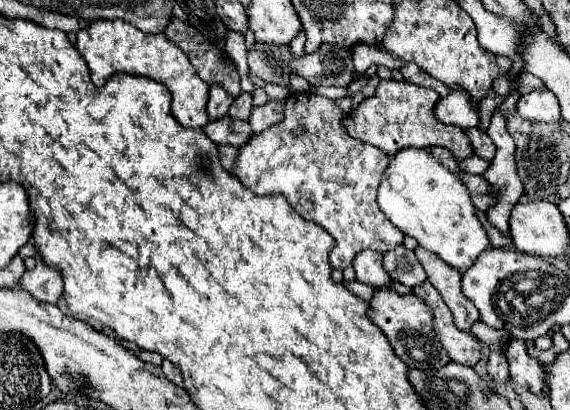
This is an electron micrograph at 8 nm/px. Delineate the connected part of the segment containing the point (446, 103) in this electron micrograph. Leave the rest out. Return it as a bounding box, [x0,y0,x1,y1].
[434,86,480,128]

